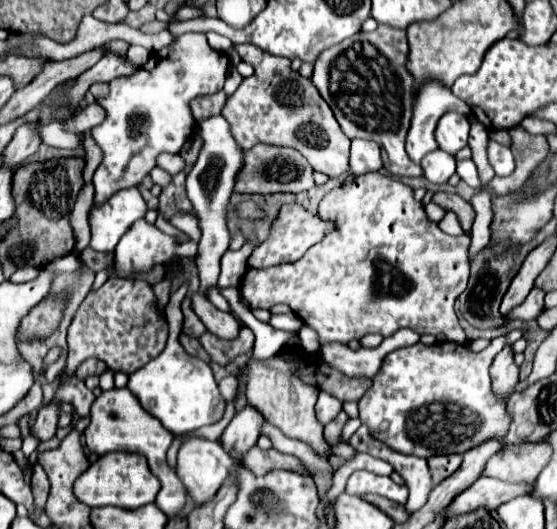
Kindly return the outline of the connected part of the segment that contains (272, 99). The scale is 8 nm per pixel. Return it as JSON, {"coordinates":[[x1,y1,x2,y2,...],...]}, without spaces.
{"coordinates":[[253,44,235,46,241,60,255,68,253,76,243,78,239,88,227,98,223,116,231,126,231,134,239,148,249,150,263,142,273,146,291,146,299,150,307,162,331,178,349,170,349,138,343,134,331,108,321,98,309,78,291,70,291,62,281,56,271,56]]}

